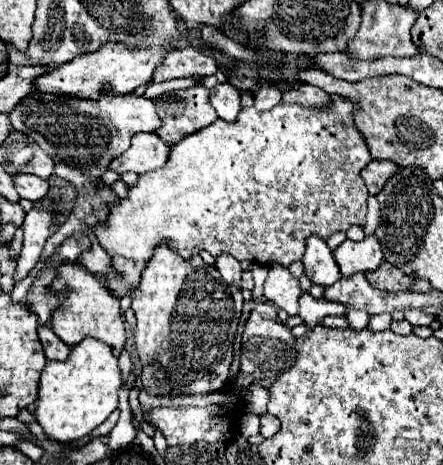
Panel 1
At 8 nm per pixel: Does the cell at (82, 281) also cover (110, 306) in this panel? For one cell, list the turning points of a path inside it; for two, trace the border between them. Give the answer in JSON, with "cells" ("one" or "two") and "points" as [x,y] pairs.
{"cells":"one","points":[[98,291]]}

